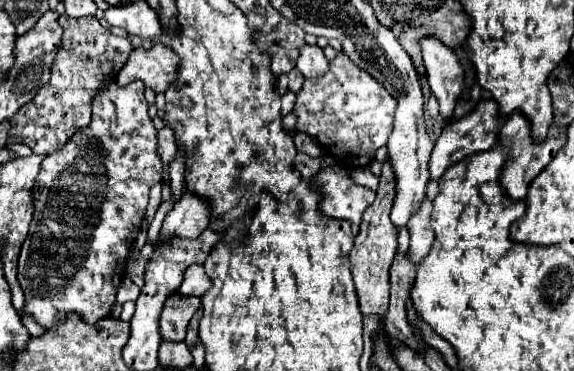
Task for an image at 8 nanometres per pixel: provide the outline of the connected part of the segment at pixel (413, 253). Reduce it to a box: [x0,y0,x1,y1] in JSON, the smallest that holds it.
[406,198,434,264]

